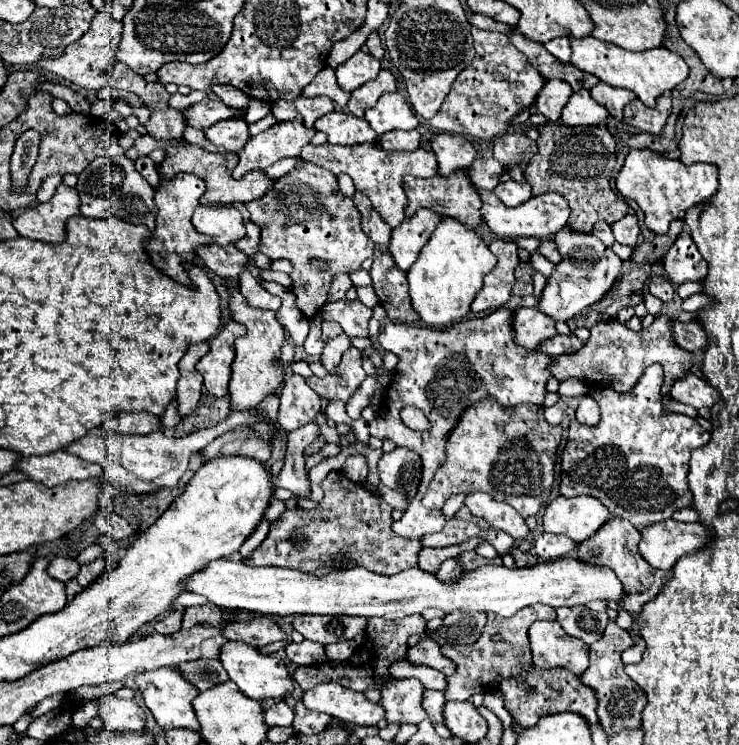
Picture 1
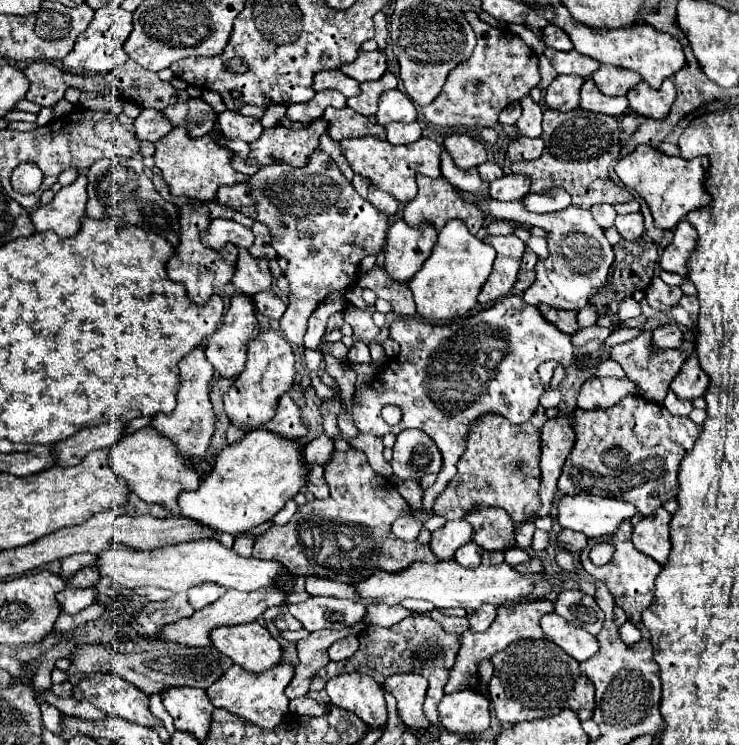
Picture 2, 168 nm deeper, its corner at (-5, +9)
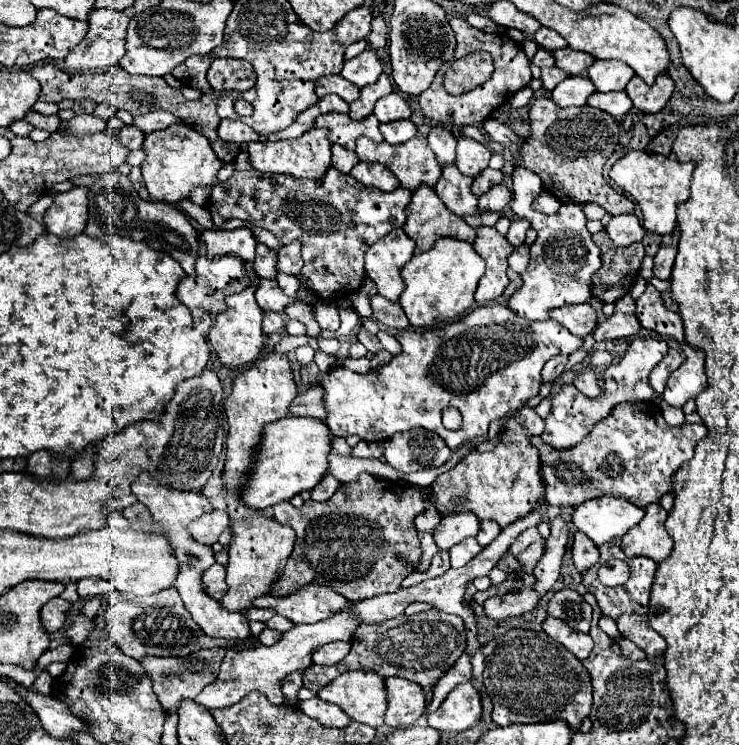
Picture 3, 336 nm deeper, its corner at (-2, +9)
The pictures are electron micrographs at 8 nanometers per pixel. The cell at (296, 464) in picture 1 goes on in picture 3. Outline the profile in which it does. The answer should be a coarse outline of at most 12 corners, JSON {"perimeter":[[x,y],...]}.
{"perimeter":[[326,474],[314,488],[312,500],[326,502],[338,488],[338,480]]}

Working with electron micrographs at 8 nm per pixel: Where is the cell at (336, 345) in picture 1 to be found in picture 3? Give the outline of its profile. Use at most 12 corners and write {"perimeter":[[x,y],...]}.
{"perimeter":[[362,472],[292,510],[272,592],[348,600],[418,572],[422,490]]}

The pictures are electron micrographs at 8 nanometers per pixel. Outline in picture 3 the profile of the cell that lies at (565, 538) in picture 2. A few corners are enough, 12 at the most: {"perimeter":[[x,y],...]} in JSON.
{"perimeter":[[574,534],[572,560],[578,572],[598,562],[596,544]]}

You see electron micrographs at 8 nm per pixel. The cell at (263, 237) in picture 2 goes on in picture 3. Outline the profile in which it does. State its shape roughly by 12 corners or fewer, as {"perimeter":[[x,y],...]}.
{"perimeter":[[258,244],[254,270],[258,276],[276,278],[276,252]]}

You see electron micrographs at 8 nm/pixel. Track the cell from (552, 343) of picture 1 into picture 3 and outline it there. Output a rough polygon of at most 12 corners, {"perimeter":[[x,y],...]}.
{"perimeter":[[616,312],[592,336],[596,342],[620,340],[640,332],[636,316]]}

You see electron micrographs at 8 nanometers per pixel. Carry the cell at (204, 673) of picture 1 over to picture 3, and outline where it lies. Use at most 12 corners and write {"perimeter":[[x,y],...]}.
{"perimeter":[[226,648],[144,656],[162,708],[174,714],[216,680]]}

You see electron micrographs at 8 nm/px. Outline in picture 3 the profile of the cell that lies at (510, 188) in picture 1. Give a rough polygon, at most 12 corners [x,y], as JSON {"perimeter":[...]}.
{"perimeter":[[502,182],[482,194],[478,206],[502,212],[512,200],[512,190]]}

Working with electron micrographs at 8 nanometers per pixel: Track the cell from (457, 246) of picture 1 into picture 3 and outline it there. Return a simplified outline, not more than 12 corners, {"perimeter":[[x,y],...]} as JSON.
{"perimeter":[[442,238],[402,268],[402,310],[434,328],[474,306],[486,262]]}

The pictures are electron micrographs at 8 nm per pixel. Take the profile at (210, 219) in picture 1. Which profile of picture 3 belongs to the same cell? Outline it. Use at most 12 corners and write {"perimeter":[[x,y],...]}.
{"perimeter":[[250,228],[204,230],[206,256],[236,254],[254,260]]}

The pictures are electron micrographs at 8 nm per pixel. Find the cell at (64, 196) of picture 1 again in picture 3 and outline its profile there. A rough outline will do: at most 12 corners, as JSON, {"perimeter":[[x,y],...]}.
{"perimeter":[[88,188],[56,194],[46,232],[74,238],[88,220]]}

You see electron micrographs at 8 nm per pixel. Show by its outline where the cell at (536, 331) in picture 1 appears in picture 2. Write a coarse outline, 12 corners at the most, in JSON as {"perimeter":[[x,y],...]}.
{"perimeter":[[541,306],[541,314],[573,336],[579,330],[577,312]]}

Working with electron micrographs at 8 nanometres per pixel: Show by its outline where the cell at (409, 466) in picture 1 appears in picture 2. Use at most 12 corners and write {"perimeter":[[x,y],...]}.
{"perimeter":[[403,430],[393,474],[417,480],[439,472],[443,456],[421,430]]}

